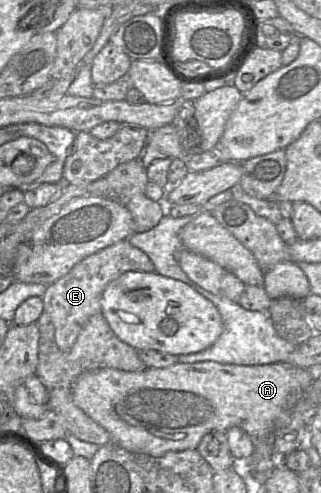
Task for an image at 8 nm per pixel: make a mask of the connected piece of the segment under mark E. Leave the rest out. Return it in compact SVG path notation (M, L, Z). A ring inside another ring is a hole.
M129 240L119 241L108 246L80 261L65 276L50 284L42 296L43 312L50 316L55 327L55 341L59 349L63 352L69 351L74 345L81 330L88 320L101 313L101 299L107 285L117 279L125 272L144 271L154 272L155 267L148 255L142 250L132 246Z

